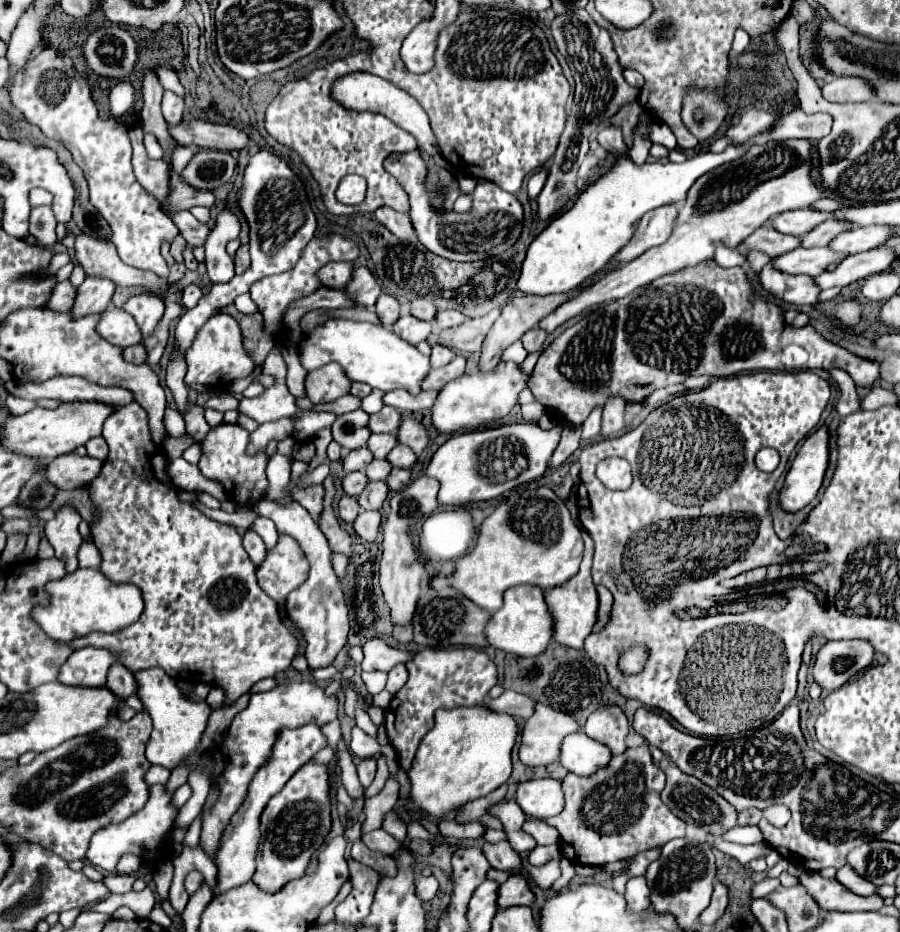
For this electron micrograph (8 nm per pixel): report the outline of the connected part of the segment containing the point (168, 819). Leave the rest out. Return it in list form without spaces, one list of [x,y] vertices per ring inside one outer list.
[[[152,785],[150,787],[150,799],[148,799],[144,809],[140,809],[134,815],[130,815],[122,823],[98,829],[92,835],[86,859],[94,867],[100,867],[104,871],[116,871],[118,861],[124,855],[132,853],[132,855],[140,857],[144,863],[148,863],[150,867],[156,867],[162,859],[170,859],[174,855],[172,843],[166,841],[166,835],[174,829],[176,817],[178,817],[178,809],[172,805],[172,793],[168,793],[164,785]]]

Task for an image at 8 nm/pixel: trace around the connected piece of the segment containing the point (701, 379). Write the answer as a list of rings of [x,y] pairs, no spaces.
[[[689,375],[684,381],[684,385],[690,391],[694,392],[696,390],[697,392],[708,387],[708,385],[710,384],[709,380],[710,380],[710,377],[708,376]]]

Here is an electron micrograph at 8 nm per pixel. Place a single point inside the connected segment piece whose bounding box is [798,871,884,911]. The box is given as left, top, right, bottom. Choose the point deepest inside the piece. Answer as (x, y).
(829, 894)

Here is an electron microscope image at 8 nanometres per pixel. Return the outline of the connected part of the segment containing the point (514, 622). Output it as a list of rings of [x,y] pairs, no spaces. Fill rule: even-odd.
[[[518,585],[508,589],[504,593],[502,609],[492,615],[486,627],[486,637],[492,647],[498,647],[506,653],[514,653],[520,657],[540,655],[552,641],[552,633],[554,633],[552,613],[548,611],[544,591],[536,585]]]

